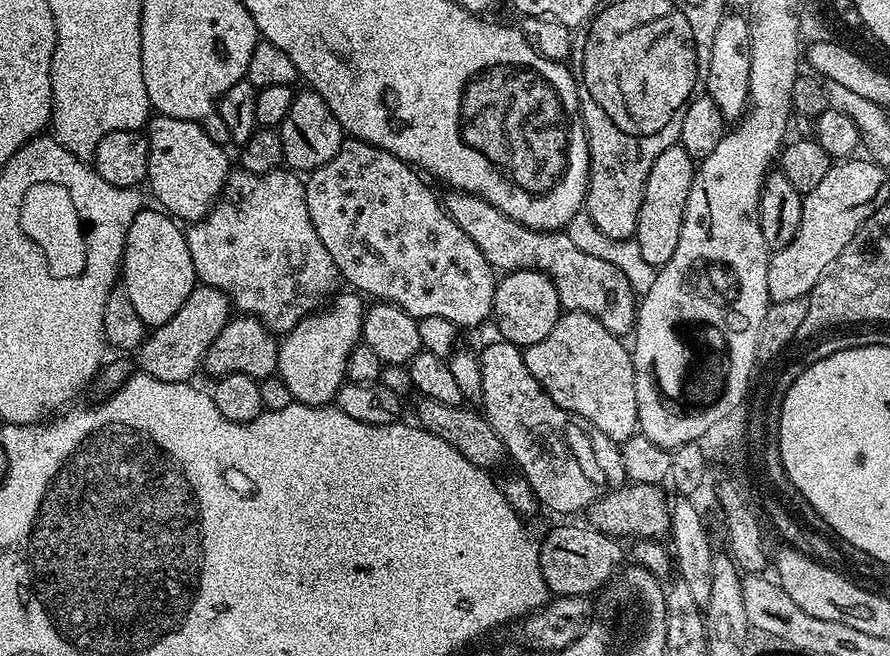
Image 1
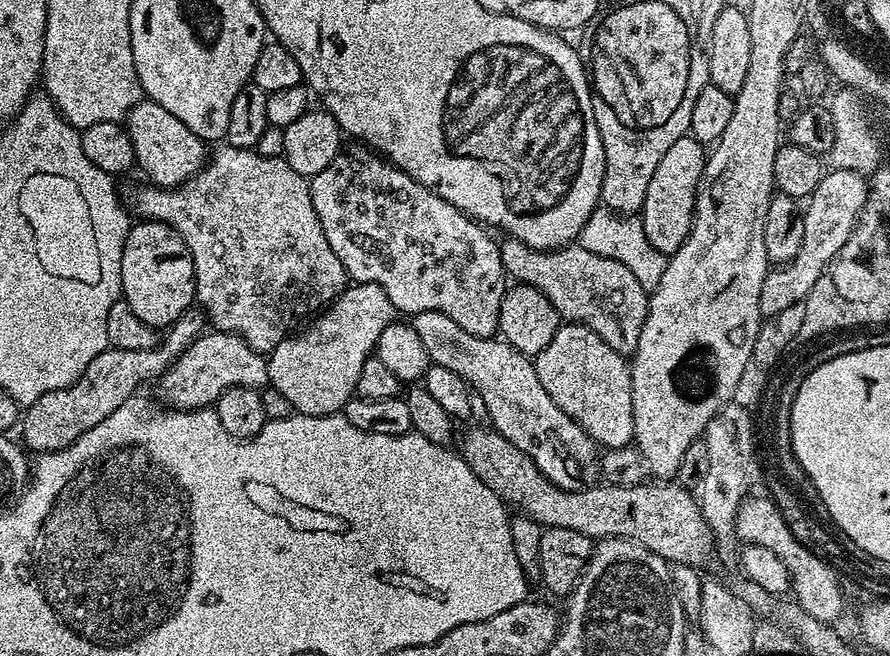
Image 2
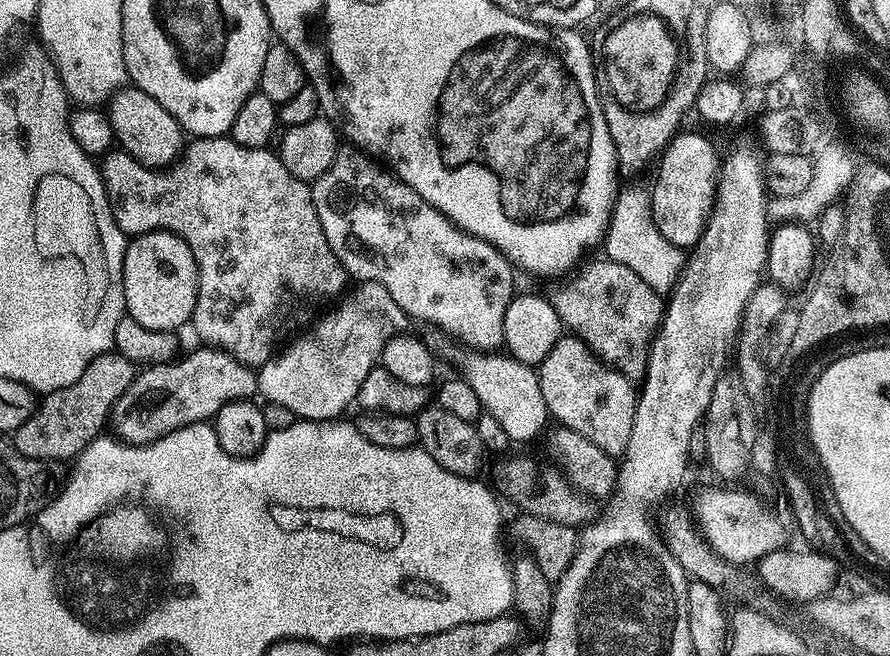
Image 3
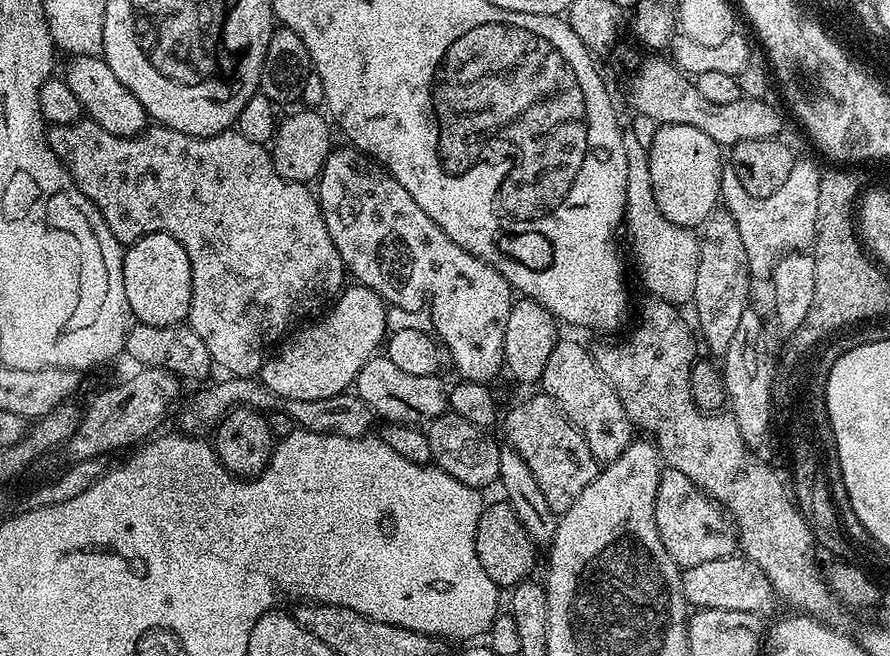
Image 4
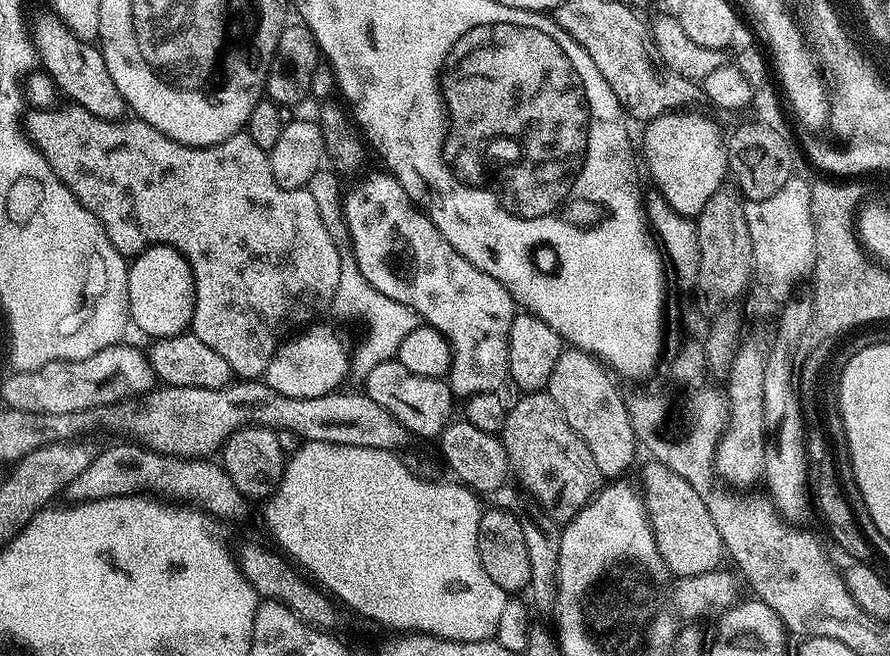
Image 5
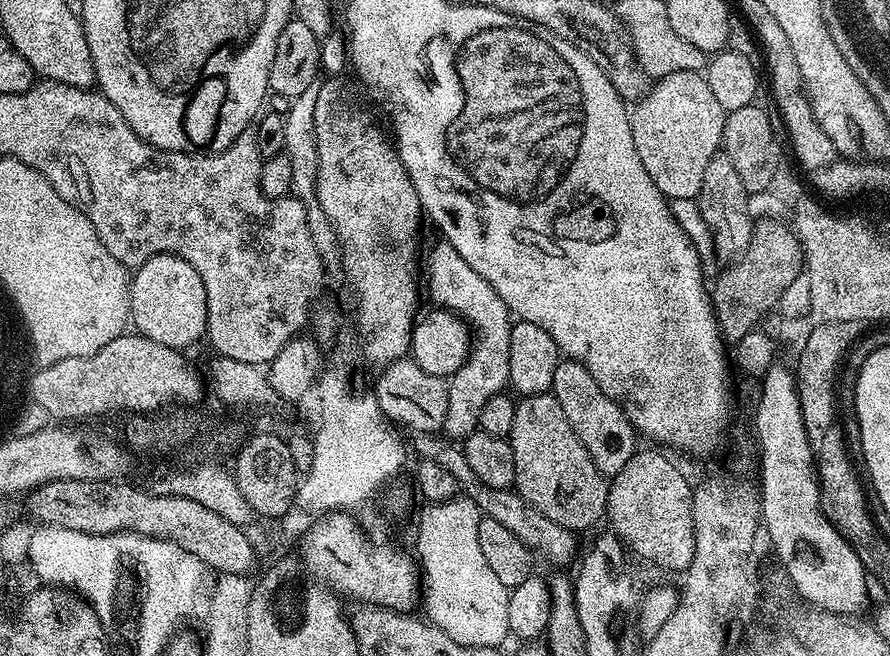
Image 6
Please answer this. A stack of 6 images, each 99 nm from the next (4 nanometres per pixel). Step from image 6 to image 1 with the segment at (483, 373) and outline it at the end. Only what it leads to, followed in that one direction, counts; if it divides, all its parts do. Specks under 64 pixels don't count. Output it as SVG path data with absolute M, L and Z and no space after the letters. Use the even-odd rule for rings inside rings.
M345 139L338 150L338 154L334 154L334 158L330 158L330 162L326 162L322 167L314 169L307 177L304 185L306 206L310 210L314 230L318 230L318 238L322 238L322 246L326 246L326 250L330 250L330 258L334 258L336 268L340 271L341 277L345 281L349 280L353 284L351 287L357 293L368 298L369 296L376 296L372 298L380 302L396 304L402 311L409 312L411 316L417 318L437 315L439 318L448 319L461 329L463 327L472 328L475 324L480 324L484 319L489 319L492 316L492 303L494 302L494 294L498 283L497 277L492 277L495 276L494 270L486 262L482 250L478 250L478 246L474 246L470 234L466 234L466 230L462 230L462 226L458 226L458 222L454 222L454 218L450 218L450 214L444 208L438 196L436 200L435 194L420 181L419 175L421 176L421 173L413 165L407 164L405 160L398 159L394 154L390 154L386 150L375 148L372 144L366 143L365 140Z

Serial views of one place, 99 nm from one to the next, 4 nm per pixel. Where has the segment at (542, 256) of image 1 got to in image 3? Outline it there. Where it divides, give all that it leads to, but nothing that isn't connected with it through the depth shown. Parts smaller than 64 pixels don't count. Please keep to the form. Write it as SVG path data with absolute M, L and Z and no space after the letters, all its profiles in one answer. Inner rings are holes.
M601 258L588 265L565 288L550 296L558 318L571 335L577 336L599 360L633 382L643 381L648 370L648 354L660 323L666 300L650 290L630 266Z

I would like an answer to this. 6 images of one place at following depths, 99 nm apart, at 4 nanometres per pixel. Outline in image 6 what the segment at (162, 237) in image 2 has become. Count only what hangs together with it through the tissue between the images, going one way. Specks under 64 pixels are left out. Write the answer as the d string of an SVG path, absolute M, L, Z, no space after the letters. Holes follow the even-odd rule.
M155 256L150 258L141 268L135 269L130 276L128 289L128 306L130 320L135 331L154 342L162 342L162 346L170 346L177 350L187 350L191 344L203 341L206 336L206 286L202 286L202 278L198 278L198 270L177 256Z

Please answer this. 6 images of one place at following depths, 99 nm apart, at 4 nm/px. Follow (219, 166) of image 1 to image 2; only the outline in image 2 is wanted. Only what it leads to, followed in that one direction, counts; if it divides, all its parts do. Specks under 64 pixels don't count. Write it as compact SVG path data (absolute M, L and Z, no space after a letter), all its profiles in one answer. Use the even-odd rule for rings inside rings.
M144 98L135 104L126 117L126 127L134 146L135 167L141 168L155 187L176 188L195 176L206 162L205 141L196 136L186 122L178 122L170 110L162 110L153 100Z

